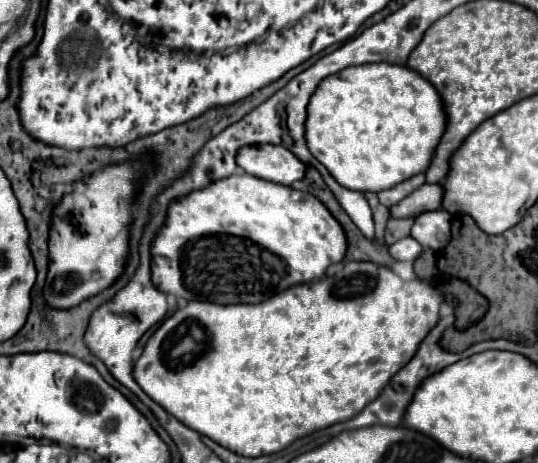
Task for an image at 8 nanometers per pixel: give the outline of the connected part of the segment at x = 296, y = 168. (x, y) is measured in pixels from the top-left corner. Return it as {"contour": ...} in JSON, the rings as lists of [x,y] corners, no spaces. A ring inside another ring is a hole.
{"contour":[[[278,145],[242,147],[238,153],[238,165],[244,173],[278,185],[292,185],[294,181],[302,181],[306,175],[306,165],[286,147]]]}

